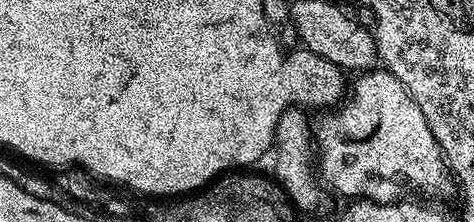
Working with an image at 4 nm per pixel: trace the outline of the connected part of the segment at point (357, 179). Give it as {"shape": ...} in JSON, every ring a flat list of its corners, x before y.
{"shape":[[374,68,368,72,362,73,357,83,352,83,351,93,344,99,345,106,341,106,338,110,333,110,330,114,325,114,321,119,315,122,315,166,319,171,319,178,322,183,330,191,334,190,337,194,342,194,345,200,368,200,370,202,396,202,404,199,412,190,418,190,421,194,449,194,454,193,455,179,449,172,449,166,445,162,443,152,439,148,439,144,435,140,435,136,431,136,431,128,427,128,427,120,423,117,423,112,419,112,419,104,415,104,415,100,411,100,411,92,407,92,407,88,403,88,394,74,390,74,384,68]]}

